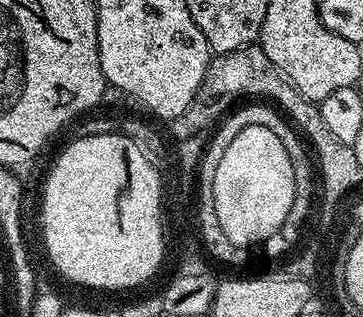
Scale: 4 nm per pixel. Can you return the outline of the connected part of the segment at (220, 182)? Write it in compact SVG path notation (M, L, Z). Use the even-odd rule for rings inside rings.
M258 127L245 135L239 135L236 144L231 144L228 157L223 158L213 177L212 196L215 197L216 217L228 240L240 247L265 243L286 222L294 196L293 164L276 132Z

